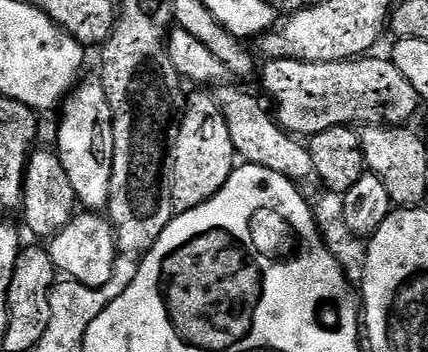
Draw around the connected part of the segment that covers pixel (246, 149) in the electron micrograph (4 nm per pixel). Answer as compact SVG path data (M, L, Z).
M237 89L221 90L217 93L217 102L229 123L229 139L233 139L235 152L246 164L277 171L277 175L285 175L296 183L304 183L303 181L315 177L310 148L302 140L288 133L275 120L266 104L263 106L251 94L241 93Z

